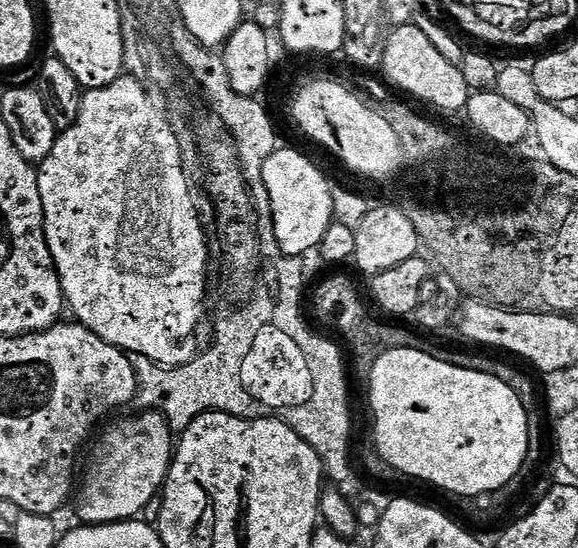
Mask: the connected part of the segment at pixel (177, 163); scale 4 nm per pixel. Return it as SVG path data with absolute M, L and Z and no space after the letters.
M124 76L105 88L86 91L81 100L81 112L77 112L77 124L60 133L53 144L53 152L49 152L44 162L38 163L37 173L47 247L55 261L55 271L59 273L66 309L79 317L76 318L78 325L86 326L118 350L128 355L140 354L159 366L170 368L192 362L201 350L195 333L203 322L203 301L207 298L207 234L203 231L203 222L199 219L187 174L183 171L183 150L179 147L179 138L167 123L166 116L155 107L146 89L148 87L138 77Z

